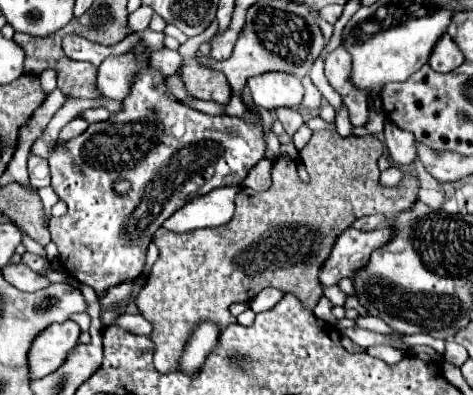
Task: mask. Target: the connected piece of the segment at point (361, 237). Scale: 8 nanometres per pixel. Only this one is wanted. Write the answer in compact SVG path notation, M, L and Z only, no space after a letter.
M392 223L378 227L374 231L358 231L346 229L338 239L336 245L326 259L324 267L320 269L320 283L322 285L338 285L340 279L352 277L356 269L364 269L368 265L368 257L372 251L380 249L392 239Z

